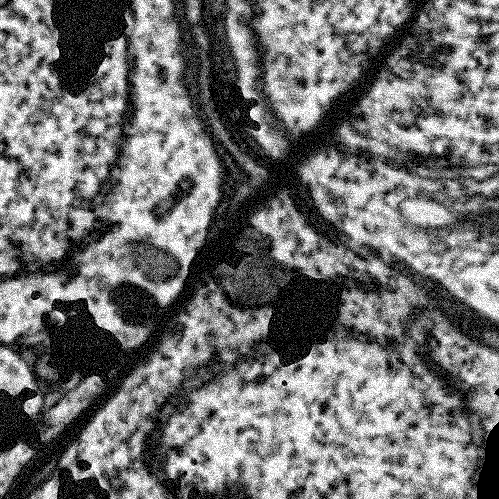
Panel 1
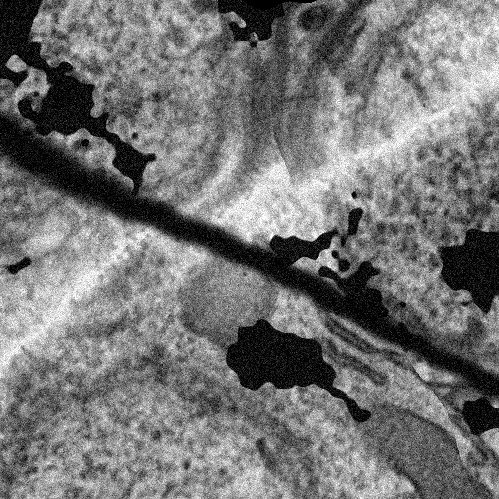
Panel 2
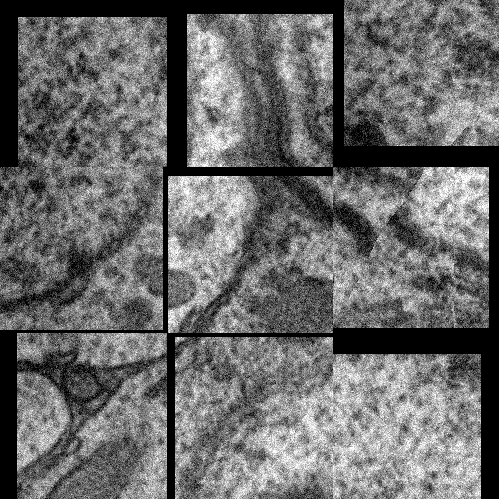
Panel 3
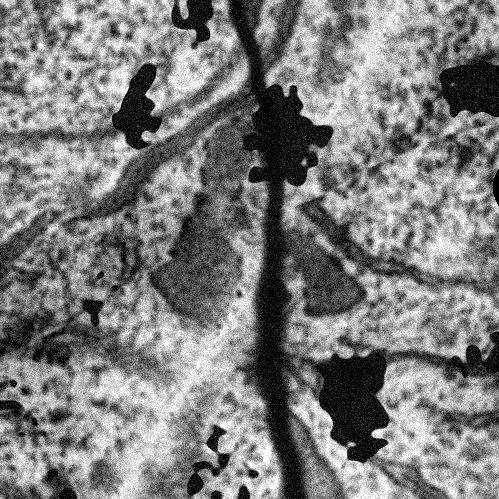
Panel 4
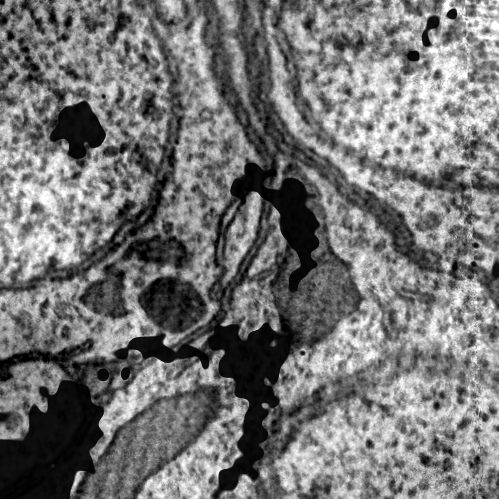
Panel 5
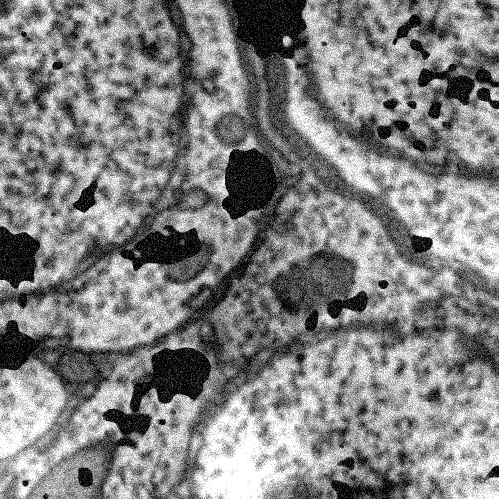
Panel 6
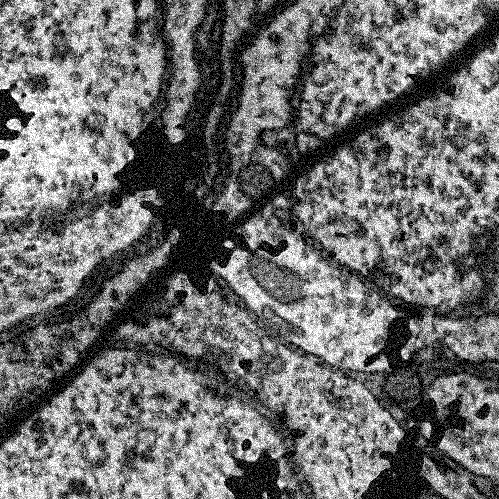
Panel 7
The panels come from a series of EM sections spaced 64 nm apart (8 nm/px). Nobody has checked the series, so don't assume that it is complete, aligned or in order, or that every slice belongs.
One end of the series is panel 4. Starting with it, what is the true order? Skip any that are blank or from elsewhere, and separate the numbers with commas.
4, 5, 2, 1, 3, 6, 7

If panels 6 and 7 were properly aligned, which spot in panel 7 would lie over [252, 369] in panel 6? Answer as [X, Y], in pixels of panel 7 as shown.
[222, 391]

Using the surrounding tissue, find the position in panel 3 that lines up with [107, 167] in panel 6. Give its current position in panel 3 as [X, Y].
[92, 180]

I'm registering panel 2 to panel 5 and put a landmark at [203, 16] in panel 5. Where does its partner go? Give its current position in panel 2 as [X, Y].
[330, 78]

